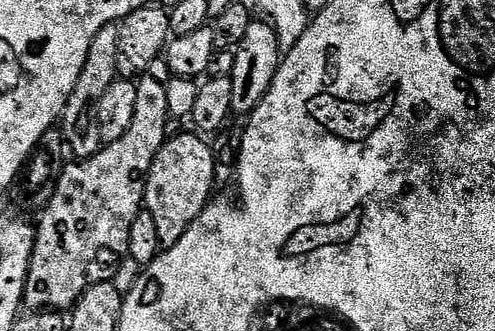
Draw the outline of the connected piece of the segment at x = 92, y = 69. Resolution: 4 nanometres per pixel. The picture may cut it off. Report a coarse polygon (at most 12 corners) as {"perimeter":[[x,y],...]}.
{"perimeter":[[118,24],[93,39],[61,126],[78,160],[103,145],[97,103],[113,87]]}

